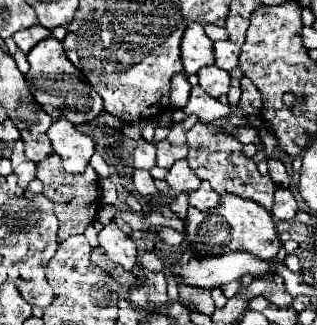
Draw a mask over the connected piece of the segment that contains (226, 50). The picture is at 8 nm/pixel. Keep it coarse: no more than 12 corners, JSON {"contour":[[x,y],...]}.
{"contour":[[215,43],[215,65],[231,71],[239,63],[239,45]]}

